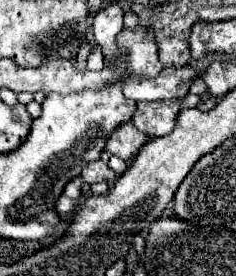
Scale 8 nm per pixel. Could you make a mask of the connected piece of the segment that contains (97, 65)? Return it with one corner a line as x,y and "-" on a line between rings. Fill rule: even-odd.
94,44
92,46
92,54
88,56
88,70
102,70
104,68
104,60
100,54
100,46

